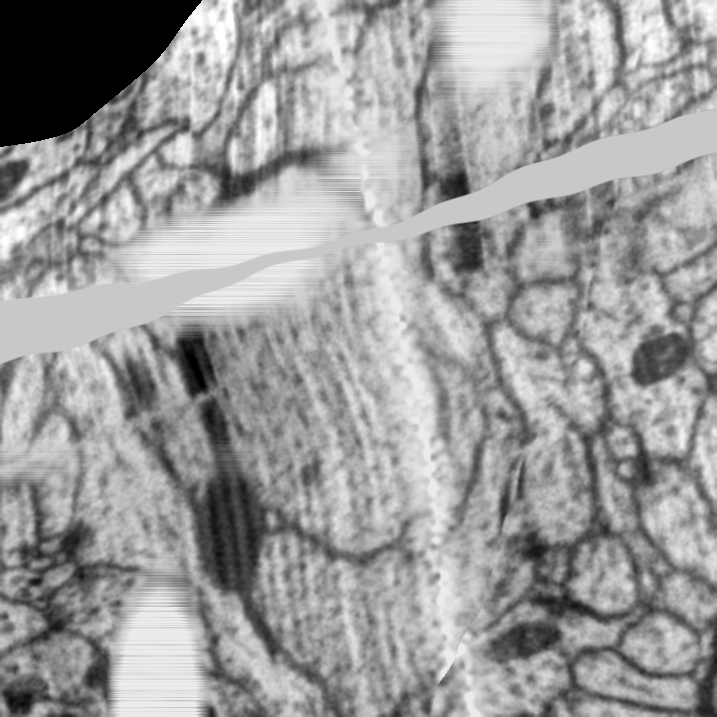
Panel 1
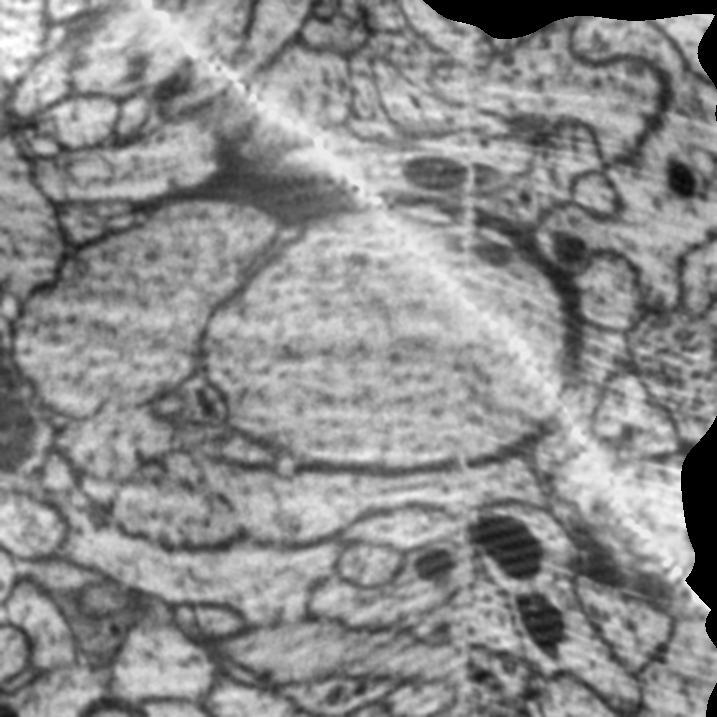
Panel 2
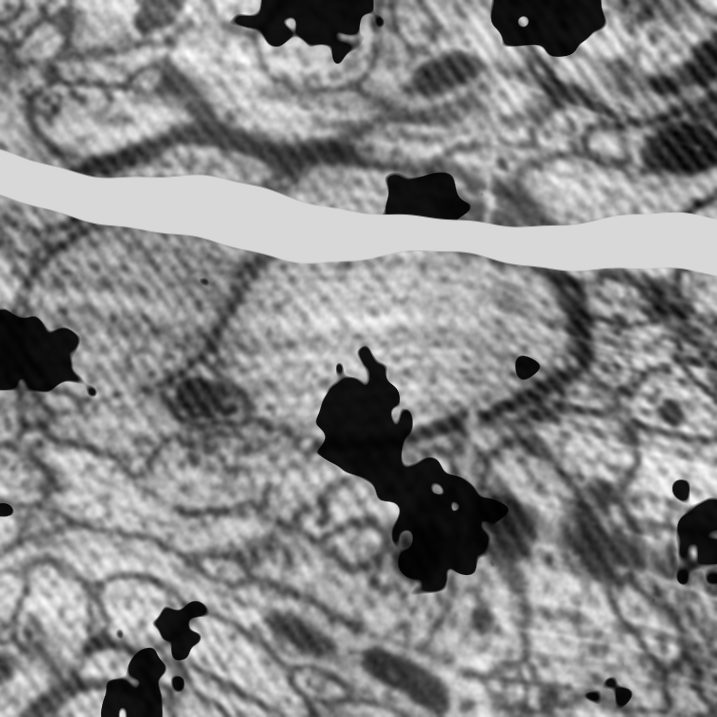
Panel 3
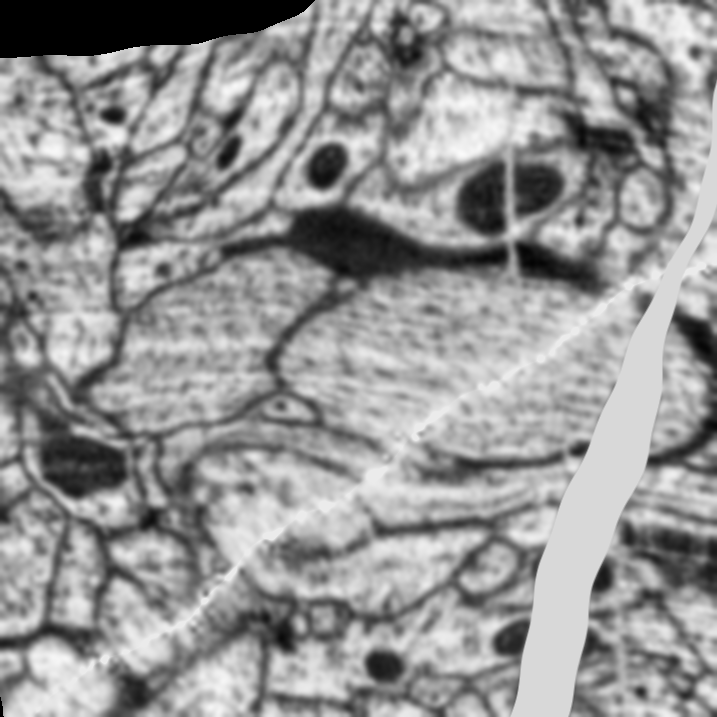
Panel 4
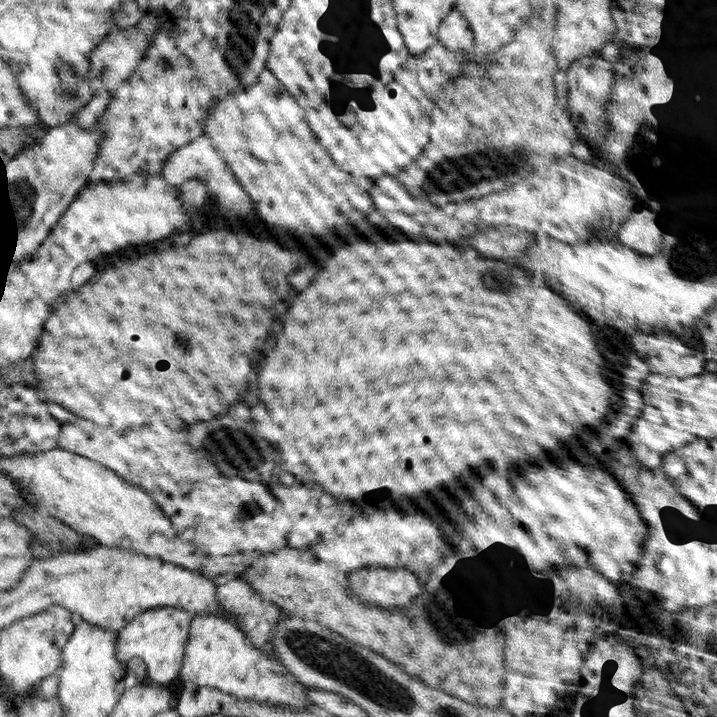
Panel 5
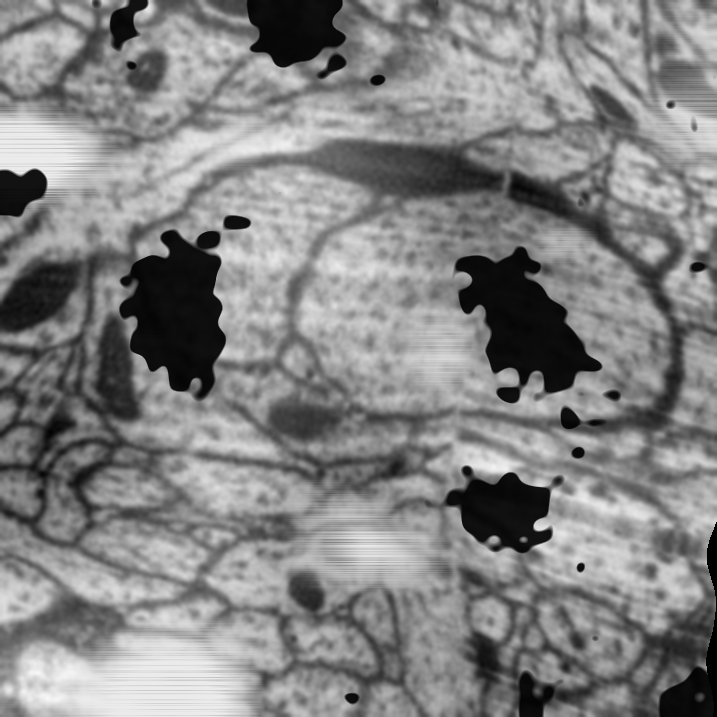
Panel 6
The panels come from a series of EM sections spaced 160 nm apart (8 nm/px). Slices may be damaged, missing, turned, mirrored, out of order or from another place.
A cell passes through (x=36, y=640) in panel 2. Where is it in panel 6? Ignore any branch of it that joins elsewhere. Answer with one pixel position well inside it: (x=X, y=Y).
(x=14, y=491)

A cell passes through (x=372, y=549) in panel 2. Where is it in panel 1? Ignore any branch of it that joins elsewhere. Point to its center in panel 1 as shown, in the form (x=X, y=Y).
(x=542, y=312)

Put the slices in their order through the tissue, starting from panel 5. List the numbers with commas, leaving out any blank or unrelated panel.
5, 3, 2, 4, 1, 6

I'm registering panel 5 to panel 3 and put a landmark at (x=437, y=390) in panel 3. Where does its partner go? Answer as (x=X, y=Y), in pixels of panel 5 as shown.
(x=461, y=440)

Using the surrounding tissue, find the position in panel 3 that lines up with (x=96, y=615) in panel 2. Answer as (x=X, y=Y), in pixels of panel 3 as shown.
(x=104, y=567)

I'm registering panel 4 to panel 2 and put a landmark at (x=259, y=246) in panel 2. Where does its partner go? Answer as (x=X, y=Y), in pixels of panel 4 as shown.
(x=296, y=284)

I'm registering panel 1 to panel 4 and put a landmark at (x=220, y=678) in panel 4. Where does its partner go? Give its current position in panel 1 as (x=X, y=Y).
(x=708, y=543)

